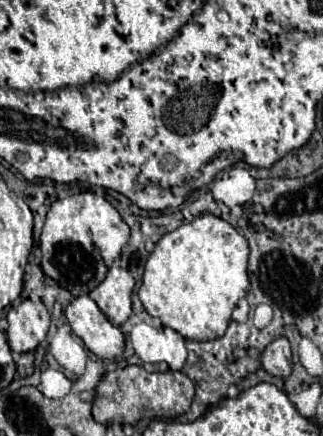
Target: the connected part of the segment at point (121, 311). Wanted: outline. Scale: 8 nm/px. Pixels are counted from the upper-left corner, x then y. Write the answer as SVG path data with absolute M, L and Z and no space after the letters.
M110 267L106 279L90 293L90 297L114 325L122 325L132 315L132 291L134 277L128 269Z

